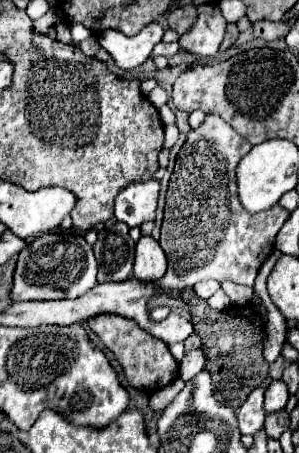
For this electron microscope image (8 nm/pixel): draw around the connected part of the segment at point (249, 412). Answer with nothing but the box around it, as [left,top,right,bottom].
[237,375,273,435]

